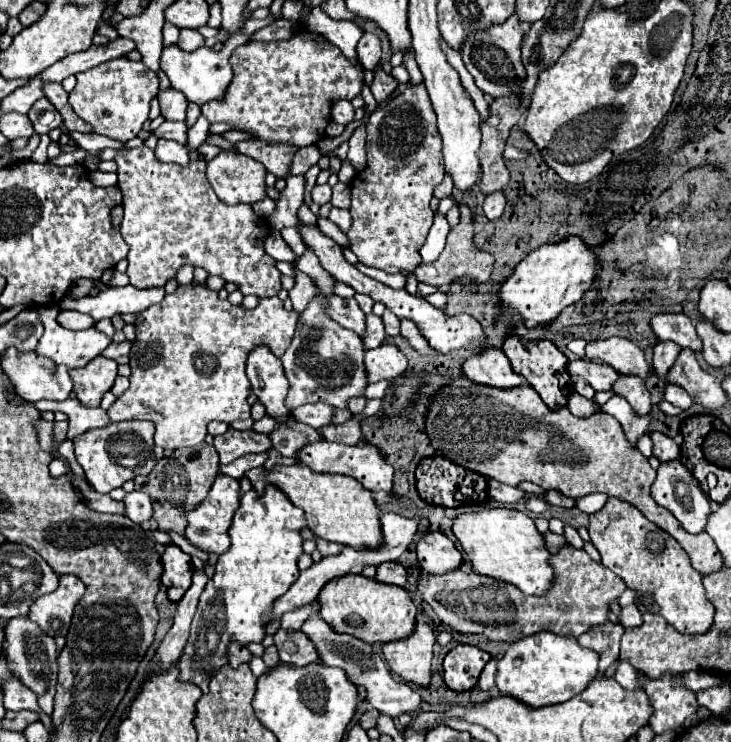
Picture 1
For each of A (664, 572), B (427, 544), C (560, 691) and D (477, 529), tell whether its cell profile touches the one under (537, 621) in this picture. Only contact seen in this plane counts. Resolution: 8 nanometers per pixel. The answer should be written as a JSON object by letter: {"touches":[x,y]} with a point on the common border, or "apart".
{"A":{"touches":[614,573]},"B":{"touches":[439,574]},"C":{"touches":[543,631]},"D":{"touches":[516,586]}}

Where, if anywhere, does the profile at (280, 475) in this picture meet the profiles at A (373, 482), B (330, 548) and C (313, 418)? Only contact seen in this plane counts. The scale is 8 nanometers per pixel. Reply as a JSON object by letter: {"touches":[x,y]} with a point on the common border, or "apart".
{"A":{"touches":[335,473]},"B":{"touches":[331,540]},"C":"apart"}

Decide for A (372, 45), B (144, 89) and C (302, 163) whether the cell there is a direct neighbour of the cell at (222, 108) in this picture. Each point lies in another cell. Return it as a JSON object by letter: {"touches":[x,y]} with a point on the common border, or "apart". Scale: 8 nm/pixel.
{"A":{"touches":[361,65]},"B":"apart","C":{"touches":[307,146]}}

